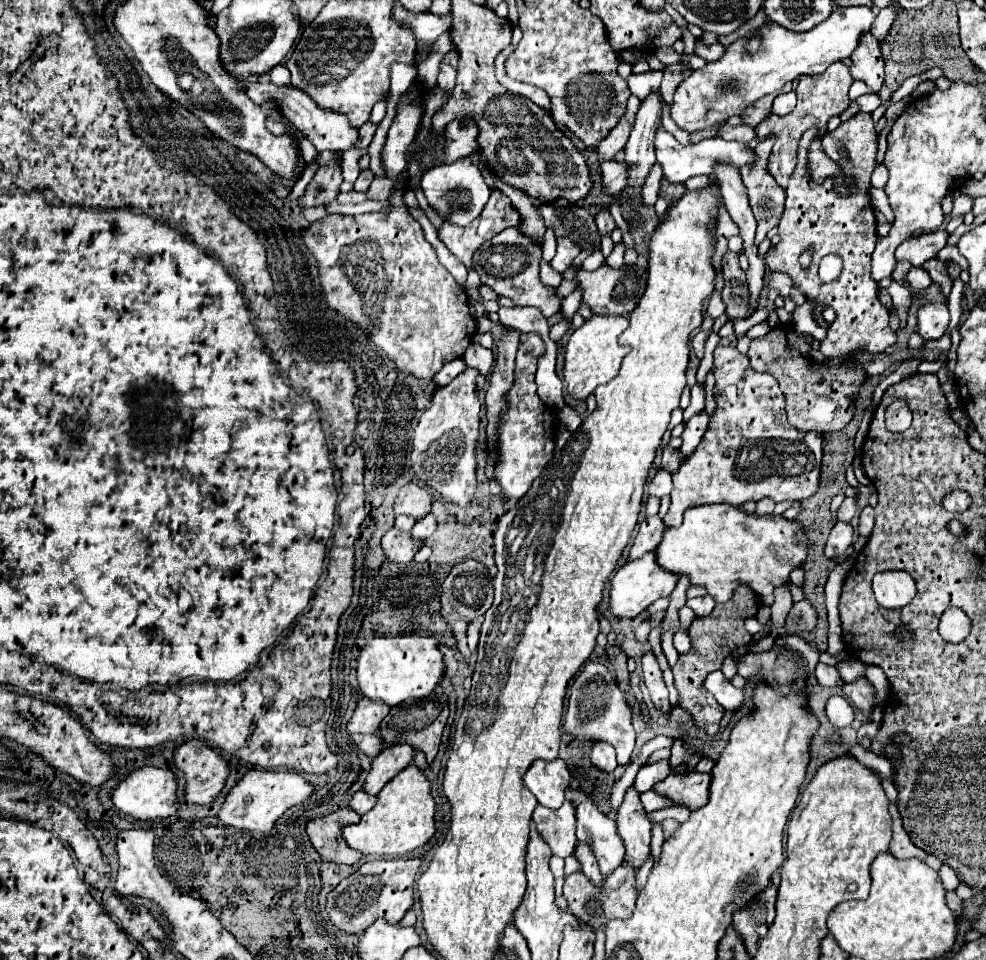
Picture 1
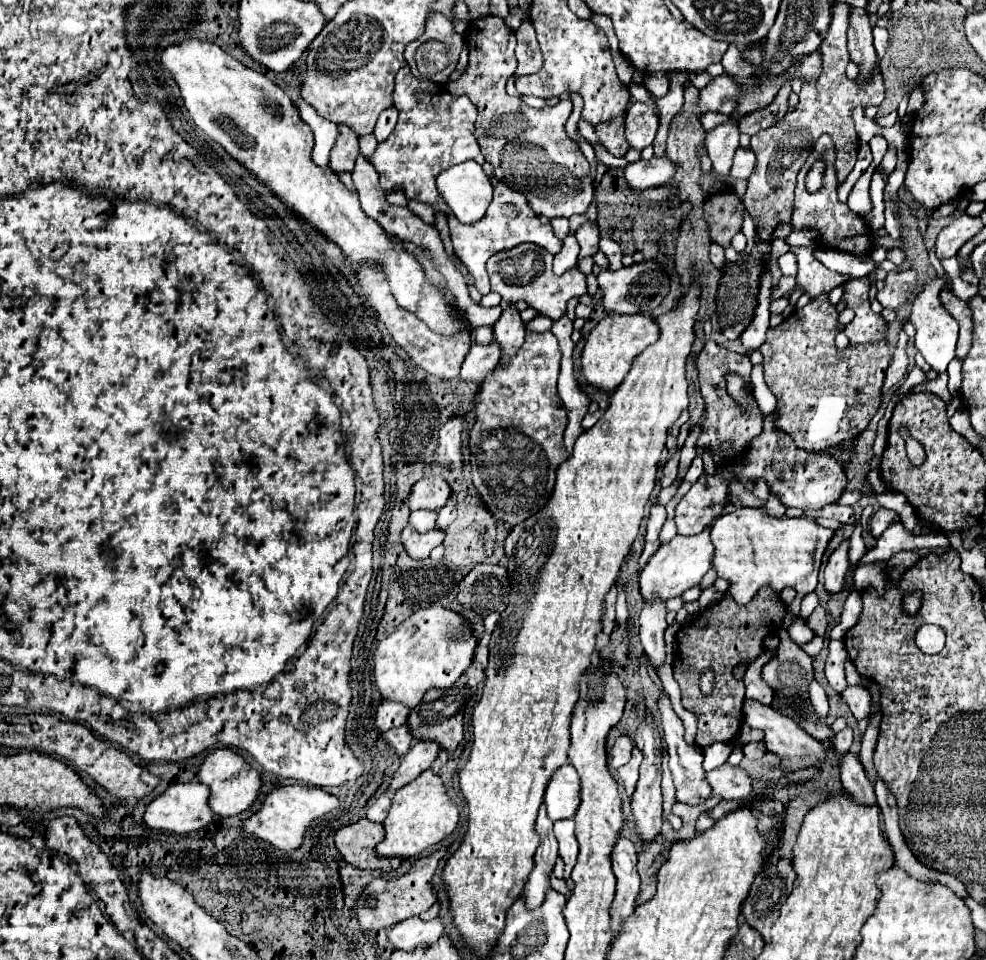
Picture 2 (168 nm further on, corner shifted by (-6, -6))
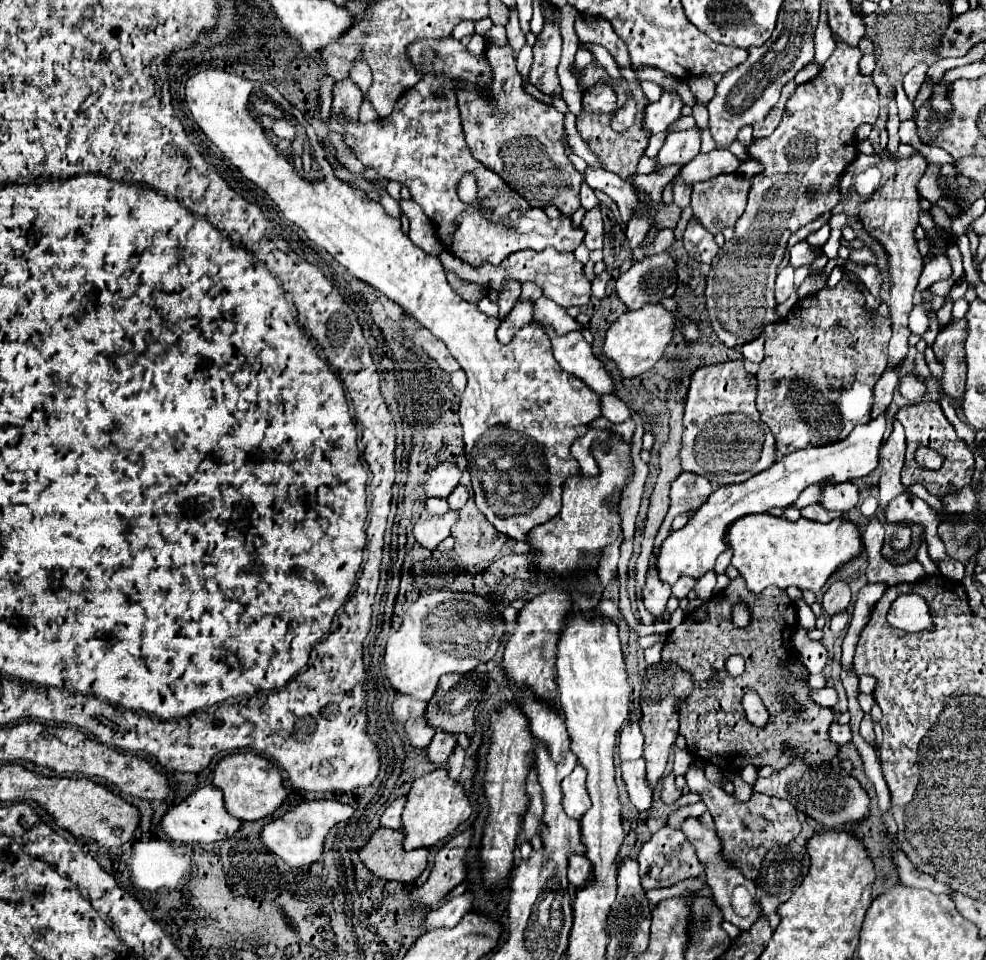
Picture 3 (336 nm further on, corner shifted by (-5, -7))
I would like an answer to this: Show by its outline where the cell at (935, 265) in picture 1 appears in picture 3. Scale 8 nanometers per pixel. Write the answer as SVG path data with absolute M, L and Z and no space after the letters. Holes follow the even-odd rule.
M952 321L944 327L936 343L932 345L936 353L936 361L942 363L942 389L948 397L962 401L964 385L966 385L966 321Z

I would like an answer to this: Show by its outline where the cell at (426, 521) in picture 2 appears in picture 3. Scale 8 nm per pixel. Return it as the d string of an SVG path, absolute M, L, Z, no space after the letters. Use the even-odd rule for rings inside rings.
M430 497L428 503L426 503L426 509L430 513L442 513L442 511L448 511L448 501L444 497Z

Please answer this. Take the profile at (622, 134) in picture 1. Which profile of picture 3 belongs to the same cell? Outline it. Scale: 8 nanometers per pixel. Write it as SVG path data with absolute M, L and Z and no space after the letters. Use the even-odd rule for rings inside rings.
M664 91L660 101L650 103L646 107L646 117L644 117L644 127L650 133L660 133L666 131L668 125L680 115L684 103L680 99L678 93L672 91Z

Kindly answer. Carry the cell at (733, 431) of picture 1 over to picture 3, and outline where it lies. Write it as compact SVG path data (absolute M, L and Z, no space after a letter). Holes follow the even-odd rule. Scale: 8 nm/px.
M838 483L834 487L824 487L822 507L828 511L846 513L858 505L858 487L854 483Z

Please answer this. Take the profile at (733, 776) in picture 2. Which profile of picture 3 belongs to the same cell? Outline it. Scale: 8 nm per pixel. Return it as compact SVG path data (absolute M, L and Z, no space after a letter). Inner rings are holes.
M798 755L782 771L774 773L768 779L758 779L754 785L754 791L774 795L778 799L792 803L800 813L812 817L814 821L818 821L828 829L836 829L836 827L840 829L848 823L860 823L870 813L870 797L866 789L852 777L848 769L842 767L838 759L812 765L812 763L806 763L802 755Z

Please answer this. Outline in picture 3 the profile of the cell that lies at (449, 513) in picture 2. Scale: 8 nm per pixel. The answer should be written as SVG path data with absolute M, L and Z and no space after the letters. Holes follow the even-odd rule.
M458 485L452 493L450 493L450 497L448 497L448 505L450 505L450 509L462 509L464 507L464 503L468 501L468 491L466 491L466 487L464 485Z

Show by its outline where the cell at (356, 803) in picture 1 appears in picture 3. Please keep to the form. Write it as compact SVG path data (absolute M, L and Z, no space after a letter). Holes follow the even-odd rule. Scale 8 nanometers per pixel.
M400 797L400 799L396 799L392 805L388 805L386 811L384 811L384 815L382 815L382 819L380 819L382 827L402 829L402 817L400 817L400 815L402 815L404 805L406 805L406 797Z

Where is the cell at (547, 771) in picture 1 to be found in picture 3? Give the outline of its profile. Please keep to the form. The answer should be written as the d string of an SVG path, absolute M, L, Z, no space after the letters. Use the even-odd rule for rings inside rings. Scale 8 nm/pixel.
M578 765L564 781L562 781L562 793L564 793L564 811L572 819L582 819L582 815L590 809L590 797L586 791L586 769Z

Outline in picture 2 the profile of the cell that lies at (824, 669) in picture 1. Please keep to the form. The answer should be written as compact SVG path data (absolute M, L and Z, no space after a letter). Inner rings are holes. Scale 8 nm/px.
M847 686L847 688L841 692L841 698L849 704L849 708L851 708L851 712L853 712L853 716L855 716L857 720L865 718L865 716L869 714L869 710L871 710L871 696L869 696L867 688Z

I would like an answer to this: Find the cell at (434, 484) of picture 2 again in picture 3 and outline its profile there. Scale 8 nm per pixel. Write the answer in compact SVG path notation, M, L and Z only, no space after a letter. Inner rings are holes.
M444 461L432 471L430 481L424 485L424 493L428 497L448 497L450 491L458 485L458 481L460 481L458 465L452 461Z

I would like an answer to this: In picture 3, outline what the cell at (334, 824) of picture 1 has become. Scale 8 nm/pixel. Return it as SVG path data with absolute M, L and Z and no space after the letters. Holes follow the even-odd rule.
M380 827L376 835L360 849L360 859L378 877L410 883L426 869L428 849L416 849L412 853L402 847L402 829Z

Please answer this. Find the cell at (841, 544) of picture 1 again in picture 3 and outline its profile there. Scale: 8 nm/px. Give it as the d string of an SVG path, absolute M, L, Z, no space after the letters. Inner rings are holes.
M834 581L830 585L830 589L824 593L824 599L822 599L822 607L824 607L824 613L828 617L834 617L842 611L848 609L850 605L850 587L844 583L844 581Z

